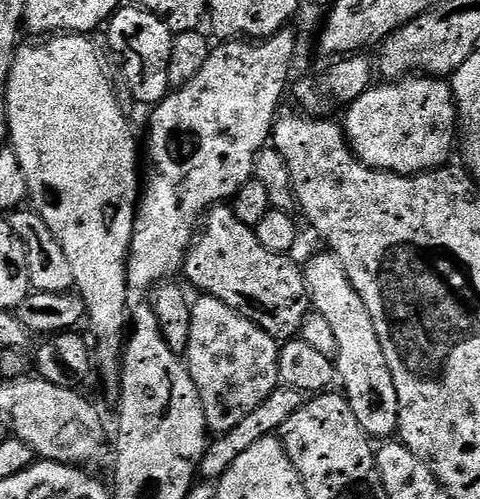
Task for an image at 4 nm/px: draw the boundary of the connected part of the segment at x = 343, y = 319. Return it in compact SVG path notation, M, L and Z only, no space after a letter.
M327 249L321 251L321 255L314 256L308 264L305 262L302 270L311 306L326 317L330 329L334 329L334 341L338 341L334 362L339 382L344 382L343 394L354 409L358 423L373 440L391 440L400 430L398 389L394 389L394 377L390 373L390 365L386 365L386 353L382 353L378 333L374 333L370 309L366 309L362 297L358 297L358 289L350 285L350 277L346 269L342 269L342 261L338 261L338 257Z

